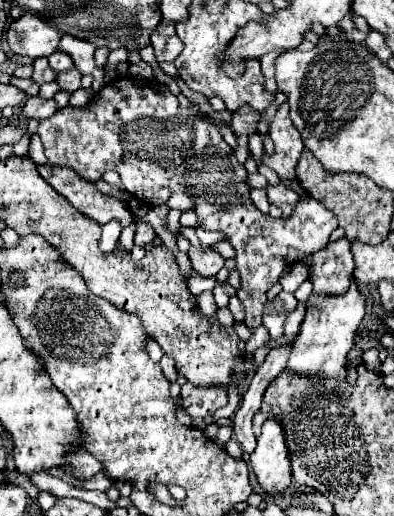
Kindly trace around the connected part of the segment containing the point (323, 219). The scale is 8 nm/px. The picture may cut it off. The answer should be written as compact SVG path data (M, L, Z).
M116 77L108 81L102 91L84 107L62 107L52 117L40 121L38 135L44 143L44 151L50 165L68 165L76 169L80 177L88 181L98 181L106 169L120 175L126 191L146 205L162 205L172 193L184 191L196 201L196 213L200 227L208 231L222 231L236 249L236 265L240 271L242 287L236 293L246 309L246 327L256 329L262 323L262 311L266 301L266 291L278 281L282 272L296 264L296 261L316 253L330 243L330 233L338 227L332 211L324 209L316 199L302 195L296 203L296 211L288 219L272 219L260 213L250 201L250 187L246 185L246 169L234 157L234 151L224 141L218 127L202 121L194 111L180 107L176 95L168 87L158 83L136 81L128 77Z

